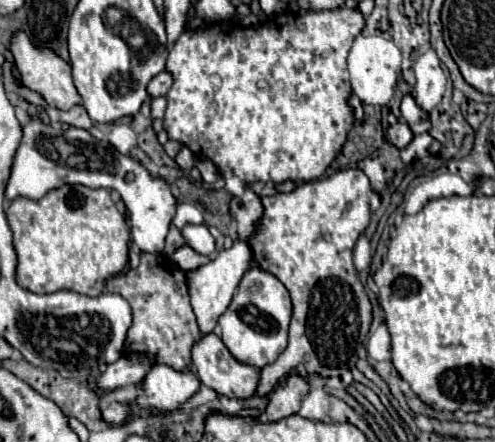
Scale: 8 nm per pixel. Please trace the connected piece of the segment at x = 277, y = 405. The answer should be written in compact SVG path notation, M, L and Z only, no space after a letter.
M290 375L288 379L284 379L278 385L278 389L270 395L268 407L264 411L266 421L276 423L280 419L296 415L300 411L306 393L308 393L308 383L300 375Z

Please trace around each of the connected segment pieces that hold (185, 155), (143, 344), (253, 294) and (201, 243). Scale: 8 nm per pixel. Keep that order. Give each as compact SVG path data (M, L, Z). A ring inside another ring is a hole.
M182 147L175 162L181 169L191 170L194 167L195 159L195 155L187 147Z
M142 253L140 265L114 275L106 283L106 289L122 295L132 307L134 321L126 335L126 349L130 353L150 353L154 355L156 363L170 365L176 371L184 371L190 365L192 345L198 343L202 335L190 307L186 273L180 267L176 267L168 257Z
M252 267L242 277L230 307L220 317L222 341L238 361L262 369L274 363L274 359L286 349L290 315L292 315L292 303L286 287L274 275L258 267ZM252 285L258 285L258 289L254 291Z
M184 225L182 235L184 235L186 243L192 249L198 249L202 255L212 255L216 251L214 249L214 239L212 239L206 225Z

